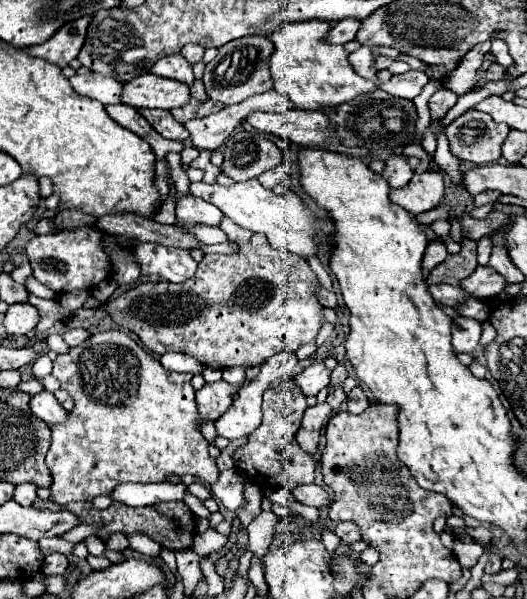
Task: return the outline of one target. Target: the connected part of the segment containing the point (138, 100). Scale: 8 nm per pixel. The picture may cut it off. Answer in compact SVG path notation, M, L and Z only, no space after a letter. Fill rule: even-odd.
M142 74L122 86L122 104L134 108L172 110L188 104L188 100L190 90L186 84L154 74Z

